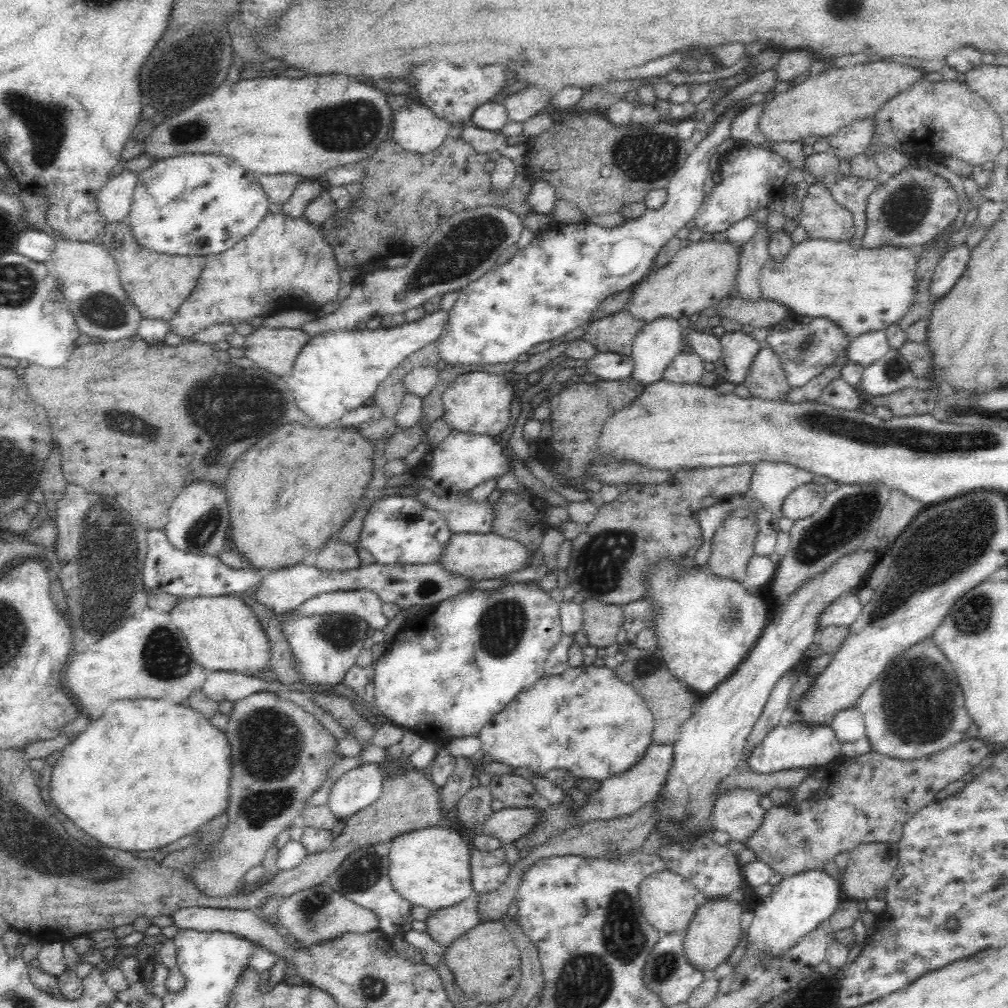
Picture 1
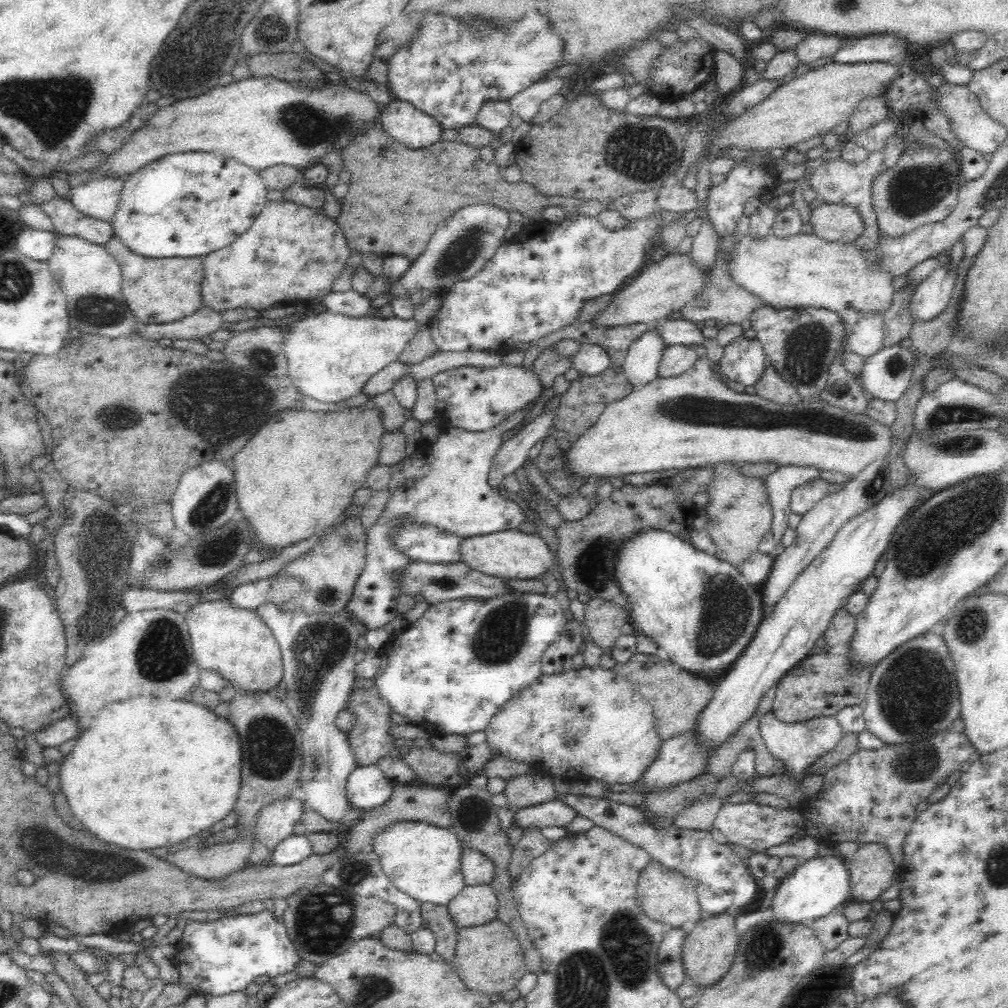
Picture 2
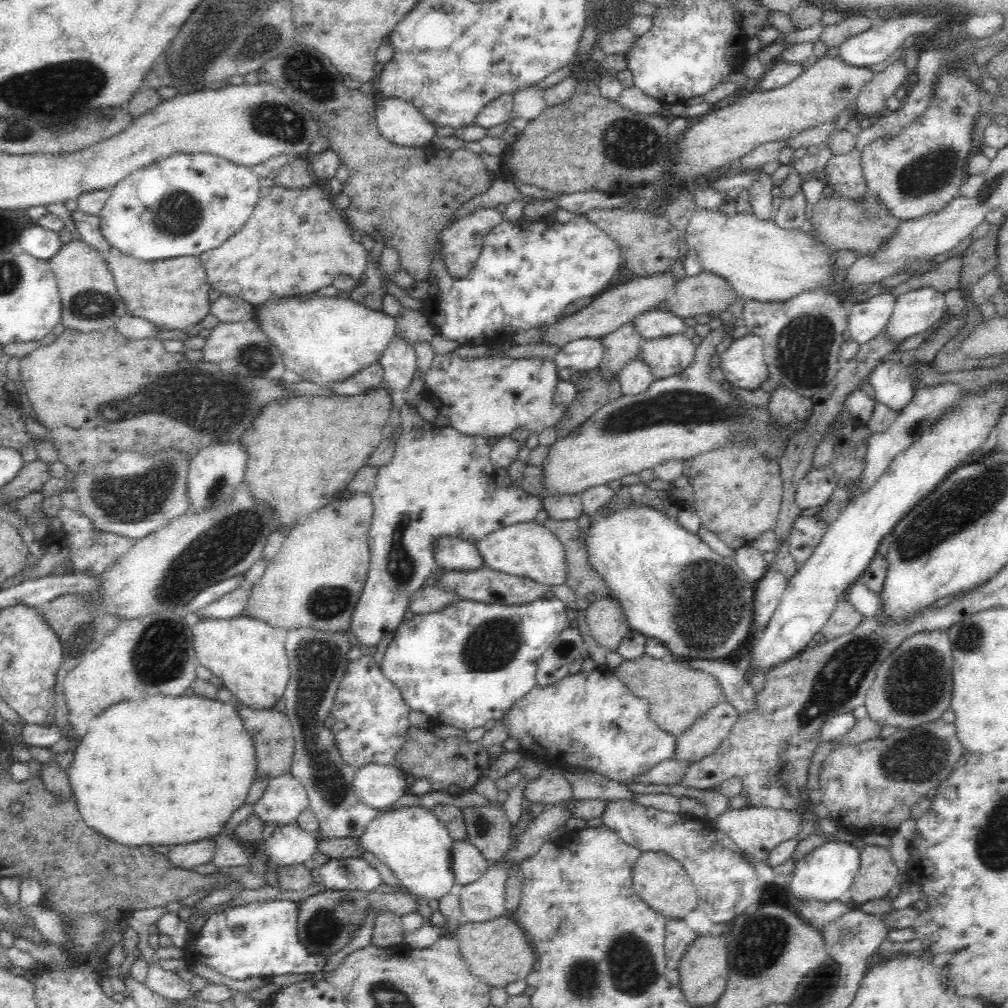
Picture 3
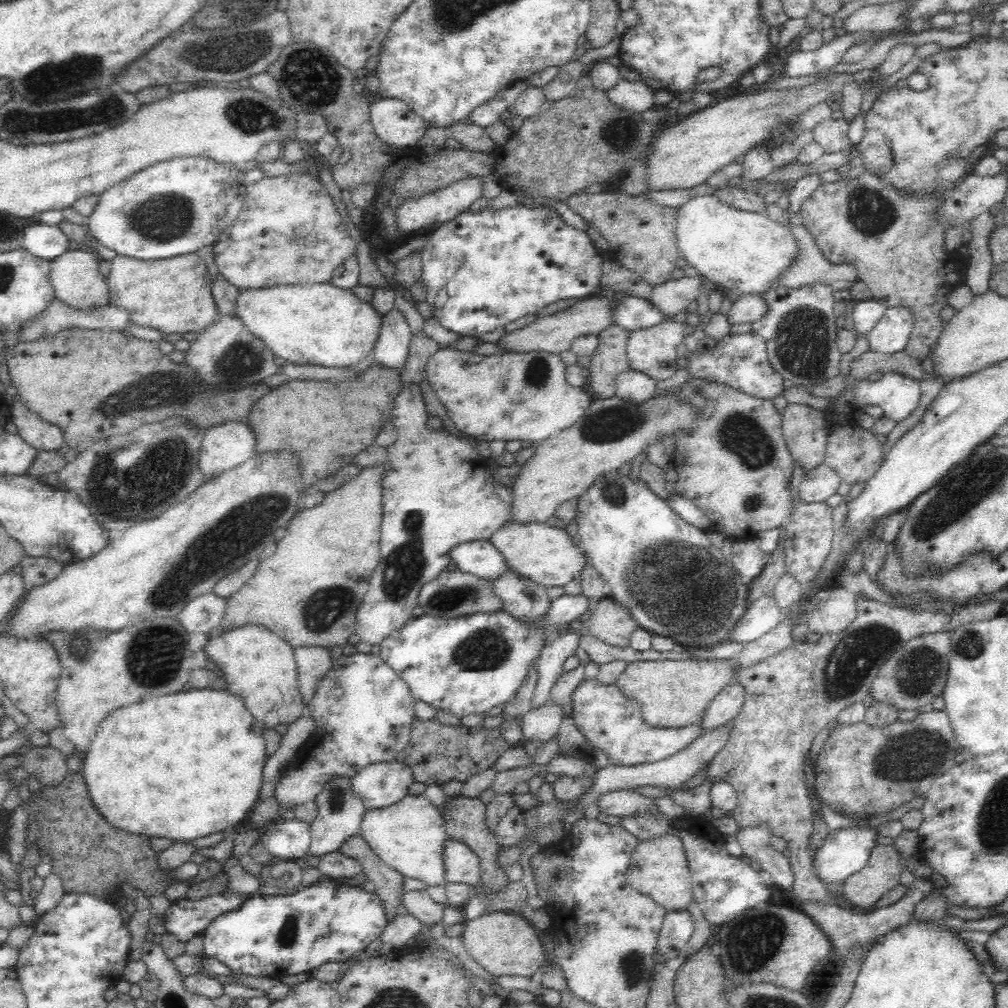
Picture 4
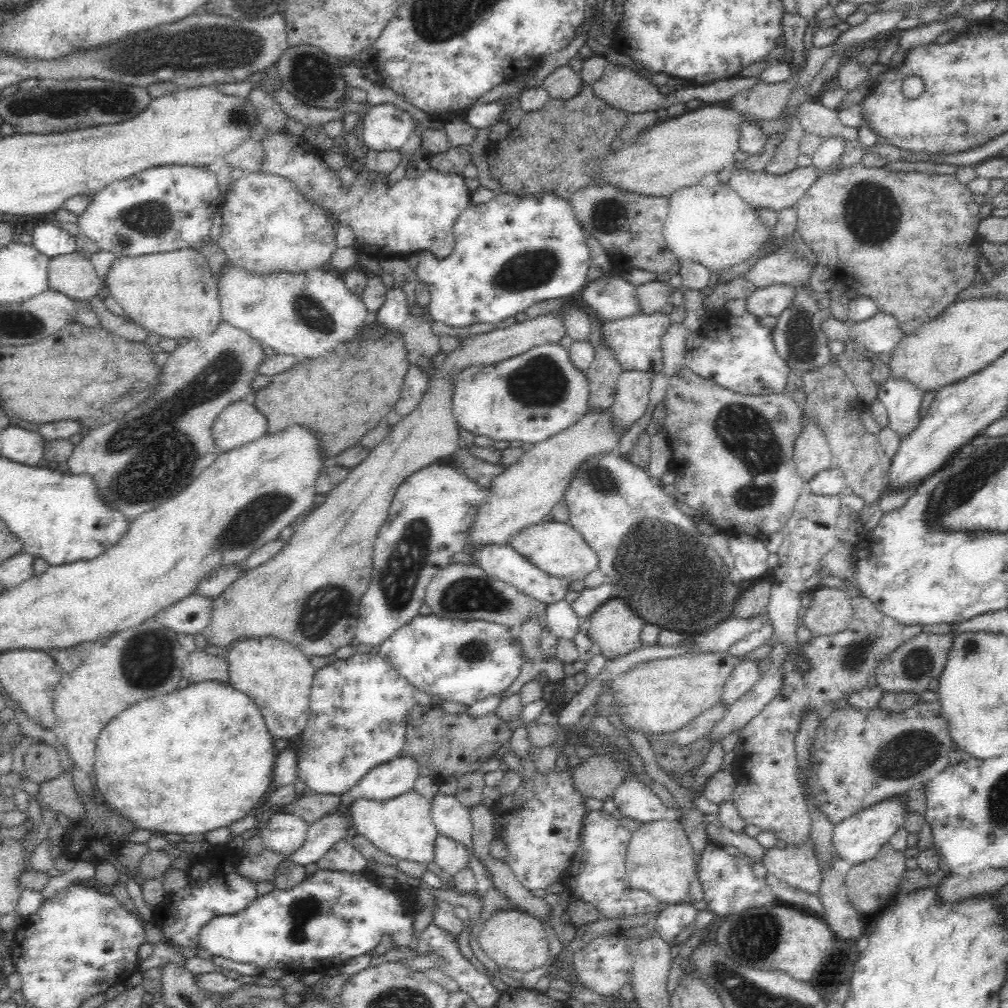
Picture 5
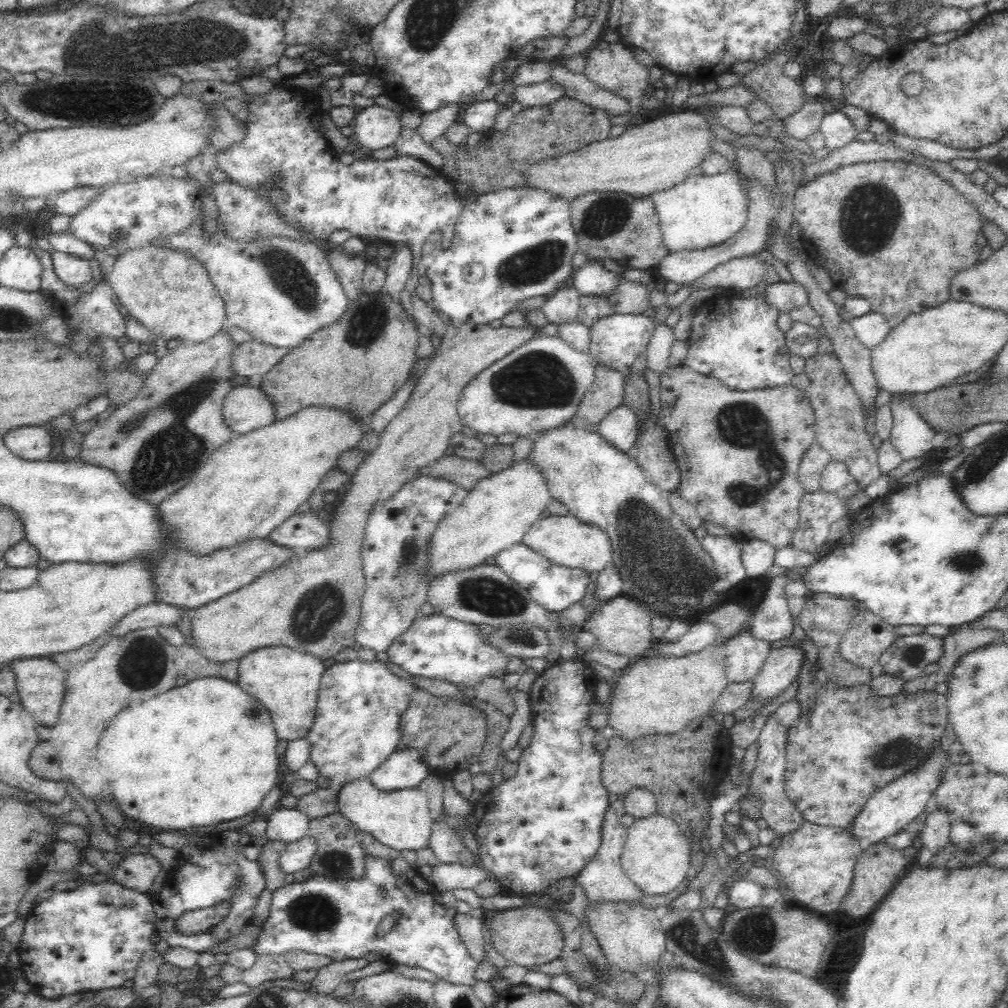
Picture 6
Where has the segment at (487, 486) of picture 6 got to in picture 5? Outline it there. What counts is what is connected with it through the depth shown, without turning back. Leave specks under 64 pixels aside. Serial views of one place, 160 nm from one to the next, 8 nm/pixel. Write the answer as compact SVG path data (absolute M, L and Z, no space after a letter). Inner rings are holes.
M589 410L573 426L534 443L518 462L508 465L494 478L487 499L479 506L467 542L507 544L522 528L546 520L554 505L563 500L573 476L587 460L608 453L619 454L618 446L624 432L618 432L613 426L612 410Z

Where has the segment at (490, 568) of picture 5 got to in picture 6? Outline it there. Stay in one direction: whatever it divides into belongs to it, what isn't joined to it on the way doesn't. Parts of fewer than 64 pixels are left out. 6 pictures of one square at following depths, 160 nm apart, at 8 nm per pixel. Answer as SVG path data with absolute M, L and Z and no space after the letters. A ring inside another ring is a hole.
M521 542L502 550L496 556L494 565L500 567L520 587L528 590L532 600L552 612L566 610L571 604L578 602L584 596L589 583L588 571L556 565Z

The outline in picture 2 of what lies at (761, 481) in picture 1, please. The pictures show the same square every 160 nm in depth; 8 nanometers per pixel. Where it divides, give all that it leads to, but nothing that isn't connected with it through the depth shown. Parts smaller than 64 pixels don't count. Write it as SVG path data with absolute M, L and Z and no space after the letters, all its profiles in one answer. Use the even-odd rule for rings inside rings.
M778 465L778 468L776 468L774 472L762 478L762 483L764 483L764 489L766 489L766 495L768 495L768 503L770 503L770 509L772 509L772 522L771 522L771 530L769 534L771 534L772 538L774 538L775 541L778 543L778 547L781 548L781 546L779 546L780 538L782 538L782 534L784 534L784 531L788 528L788 518L790 518L790 514L792 513L789 505L792 491L797 486L806 484L807 482L810 482L811 480L818 478L818 474L819 474L819 470L816 469L816 467L810 467L810 465L808 466Z

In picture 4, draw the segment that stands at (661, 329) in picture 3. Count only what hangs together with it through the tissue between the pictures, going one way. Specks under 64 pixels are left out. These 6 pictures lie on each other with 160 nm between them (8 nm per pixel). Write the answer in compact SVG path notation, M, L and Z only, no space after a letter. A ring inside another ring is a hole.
M619 294L622 302L618 302L618 308L614 312L614 324L625 328L629 332L649 329L651 326L662 324L668 320L662 311L646 300L629 294Z

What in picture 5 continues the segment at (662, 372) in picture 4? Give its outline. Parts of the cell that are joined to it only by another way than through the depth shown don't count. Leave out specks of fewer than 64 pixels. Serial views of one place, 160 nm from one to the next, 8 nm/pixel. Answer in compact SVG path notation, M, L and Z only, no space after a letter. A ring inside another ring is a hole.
M664 313L638 314L632 318L616 320L616 322L602 322L601 339L606 341L612 355L617 359L623 370L640 370L659 373L663 370L662 336L672 325L670 317Z

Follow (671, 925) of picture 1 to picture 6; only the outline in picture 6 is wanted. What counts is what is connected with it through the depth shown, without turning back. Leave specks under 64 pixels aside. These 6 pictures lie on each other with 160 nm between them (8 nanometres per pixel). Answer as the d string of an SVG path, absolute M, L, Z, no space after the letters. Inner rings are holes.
M657 813L648 818L636 819L627 830L621 867L629 880L634 882L644 895L651 897L666 895L687 880L690 870L689 839L675 820Z

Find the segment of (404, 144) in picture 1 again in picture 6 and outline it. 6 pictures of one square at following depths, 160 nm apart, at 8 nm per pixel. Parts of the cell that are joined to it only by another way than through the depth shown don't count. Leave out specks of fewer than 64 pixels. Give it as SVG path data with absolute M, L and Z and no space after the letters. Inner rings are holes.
M379 105L360 108L360 112L356 114L352 125L354 127L353 140L358 141L357 144L368 152L394 145L396 139L402 135L401 132L404 128L400 123L400 113Z

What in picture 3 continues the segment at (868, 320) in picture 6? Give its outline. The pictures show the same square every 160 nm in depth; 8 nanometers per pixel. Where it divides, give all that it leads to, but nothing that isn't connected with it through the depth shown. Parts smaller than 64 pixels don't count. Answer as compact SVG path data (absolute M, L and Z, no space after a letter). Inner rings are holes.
M920 288L898 295L892 316L885 326L892 343L924 333L940 320L948 310L945 294L930 288Z

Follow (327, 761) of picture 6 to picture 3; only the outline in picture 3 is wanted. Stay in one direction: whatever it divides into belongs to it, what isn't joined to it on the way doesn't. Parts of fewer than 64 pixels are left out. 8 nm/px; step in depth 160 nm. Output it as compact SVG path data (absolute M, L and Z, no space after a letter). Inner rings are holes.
M372 653L349 661L331 712L335 720L331 731L344 762L355 770L371 763L393 765L411 727L408 721L410 711L398 687L384 677ZM290 772L272 778L262 798L252 809L253 815L260 818L263 829L268 825L274 825L277 829L296 824L308 803L304 786Z

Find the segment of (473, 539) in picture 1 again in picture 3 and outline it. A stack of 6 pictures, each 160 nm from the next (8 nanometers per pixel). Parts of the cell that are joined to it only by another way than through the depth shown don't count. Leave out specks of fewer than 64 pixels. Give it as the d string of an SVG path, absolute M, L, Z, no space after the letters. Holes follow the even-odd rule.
M535 520L508 525L474 542L484 566L512 576L529 578L546 586L563 584L566 580L566 556L560 540Z

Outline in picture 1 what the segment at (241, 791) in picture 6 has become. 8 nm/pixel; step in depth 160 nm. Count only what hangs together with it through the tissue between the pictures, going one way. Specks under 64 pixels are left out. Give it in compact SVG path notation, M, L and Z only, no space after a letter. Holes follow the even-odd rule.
M140 698L140 700L124 700L124 702L112 702L112 706L106 708L104 716L89 722L88 726L76 735L76 739L68 743L61 750L60 758L52 766L52 779L49 785L49 793L52 805L75 823L80 830L96 838L100 844L116 848L121 851L154 850L162 848L170 842L174 842L188 834L199 830L199 827L220 814L226 813L229 802L229 783L231 778L231 748L225 731L219 730L198 710L185 708L180 704L174 706L166 700L152 700L152 698Z

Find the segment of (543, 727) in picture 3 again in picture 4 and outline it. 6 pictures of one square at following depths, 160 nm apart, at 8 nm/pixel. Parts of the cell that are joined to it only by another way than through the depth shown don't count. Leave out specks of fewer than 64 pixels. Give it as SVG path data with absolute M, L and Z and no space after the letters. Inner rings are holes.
M597 678L582 680L570 698L572 723L584 735L588 747L602 750L607 755L607 766L636 766L662 761L686 749L686 746L702 734L699 723L671 729L646 724L639 703L628 698L616 683L602 684Z

